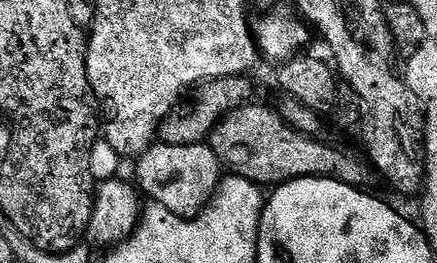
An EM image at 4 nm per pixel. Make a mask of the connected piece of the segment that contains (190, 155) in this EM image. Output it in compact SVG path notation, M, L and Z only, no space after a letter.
M158 141L139 155L137 186L147 200L158 203L164 209L176 213L181 219L195 219L210 203L214 190L224 174L223 164L206 143L196 145L168 145Z

